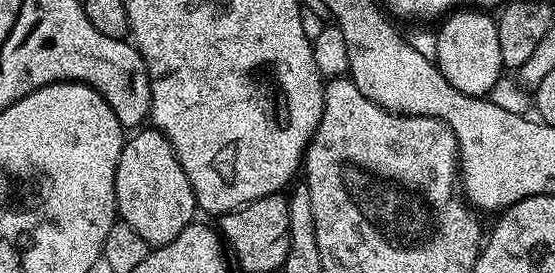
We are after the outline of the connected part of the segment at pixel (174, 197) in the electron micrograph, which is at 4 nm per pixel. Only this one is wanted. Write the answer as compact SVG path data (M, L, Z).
M143 127L123 142L121 159L117 159L115 207L118 220L129 223L148 247L158 247L177 239L185 227L196 220L195 192L169 143L154 127Z

